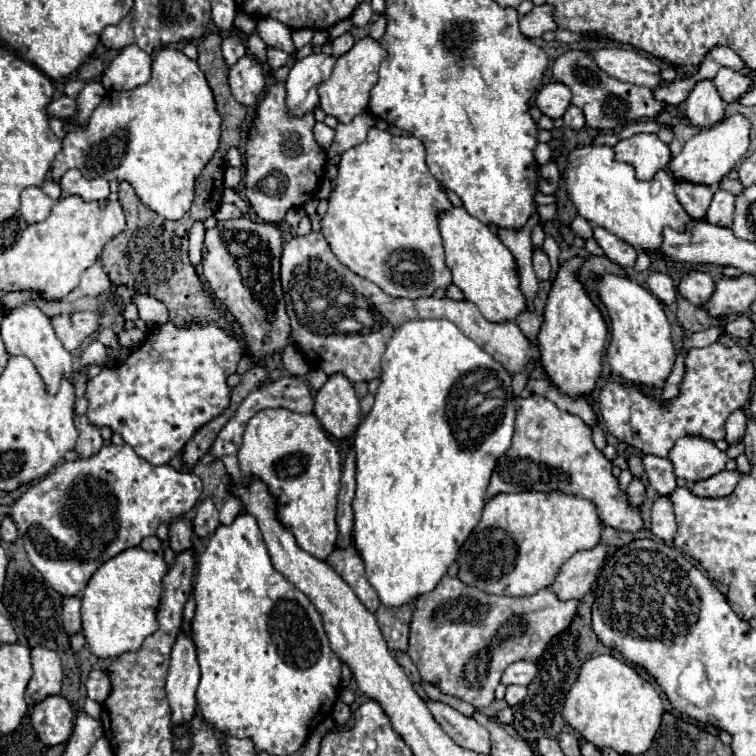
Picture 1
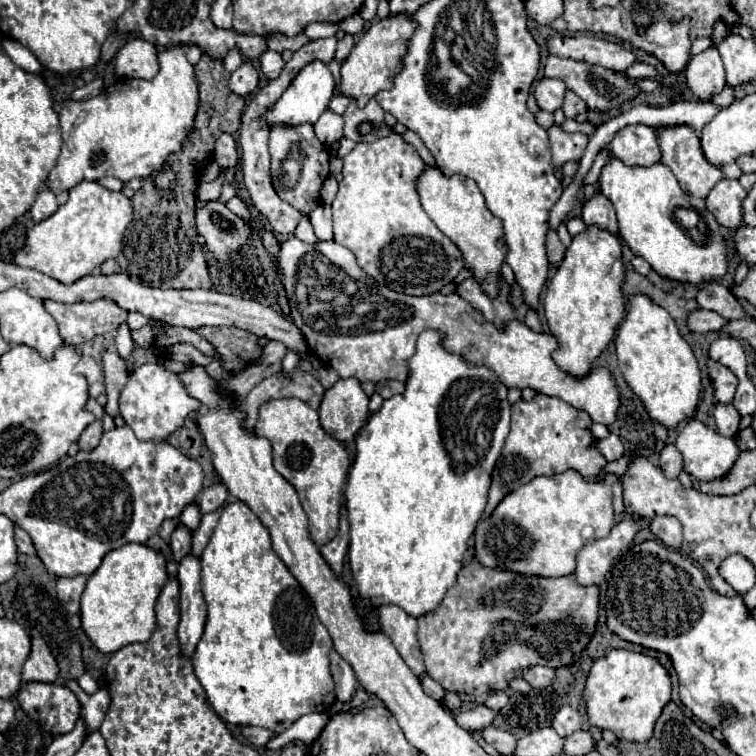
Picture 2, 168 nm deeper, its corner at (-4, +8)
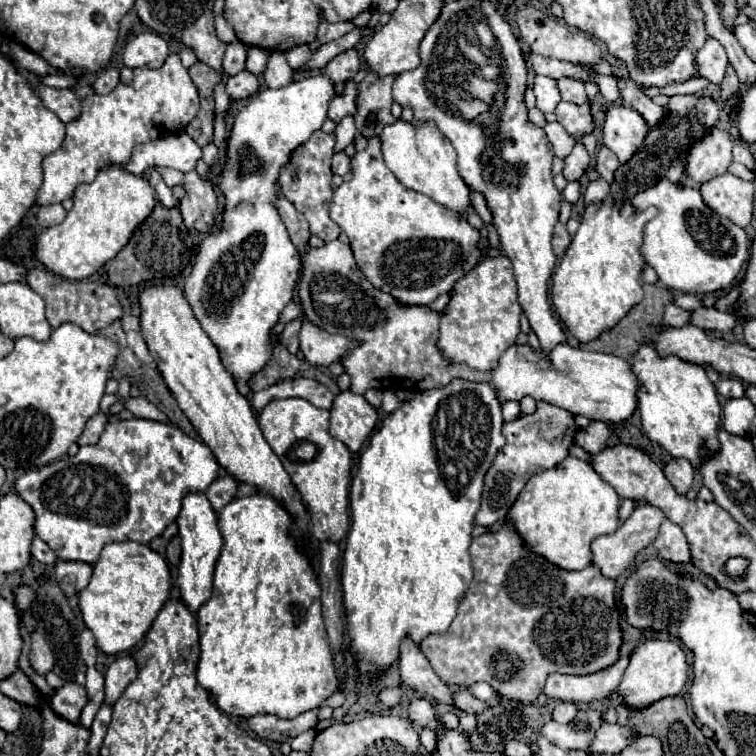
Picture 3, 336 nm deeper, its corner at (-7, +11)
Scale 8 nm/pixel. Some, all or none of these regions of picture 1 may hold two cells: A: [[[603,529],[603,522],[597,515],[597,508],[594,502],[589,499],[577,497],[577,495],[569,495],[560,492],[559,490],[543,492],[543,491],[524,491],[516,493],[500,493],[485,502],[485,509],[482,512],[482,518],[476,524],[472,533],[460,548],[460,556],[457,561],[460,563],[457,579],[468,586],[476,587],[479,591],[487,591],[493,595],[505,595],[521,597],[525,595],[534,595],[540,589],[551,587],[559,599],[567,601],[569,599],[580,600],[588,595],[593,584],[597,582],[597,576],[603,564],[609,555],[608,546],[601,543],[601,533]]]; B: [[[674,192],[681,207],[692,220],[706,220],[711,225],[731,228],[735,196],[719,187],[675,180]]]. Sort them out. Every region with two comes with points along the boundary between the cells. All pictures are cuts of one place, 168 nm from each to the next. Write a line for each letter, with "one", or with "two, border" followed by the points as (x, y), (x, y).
A: two, border (600, 543), (591, 548), (578, 550), (559, 569), (551, 586)
B: two, border (715, 188), (704, 215), (705, 219)

